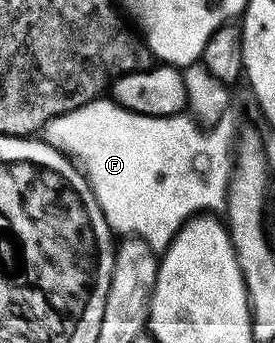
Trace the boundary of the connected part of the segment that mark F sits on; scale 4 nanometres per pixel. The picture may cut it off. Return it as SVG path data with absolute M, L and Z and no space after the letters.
M95 100L72 112L56 116L42 127L40 134L51 146L72 156L94 189L106 222L115 235L139 238L146 241L155 252L161 252L170 245L178 229L189 218L218 212L225 207L234 169L232 155L236 149L236 129L232 117L225 116L209 128L203 128L185 113L172 114L169 118L153 118L125 110L113 100L102 101Z

